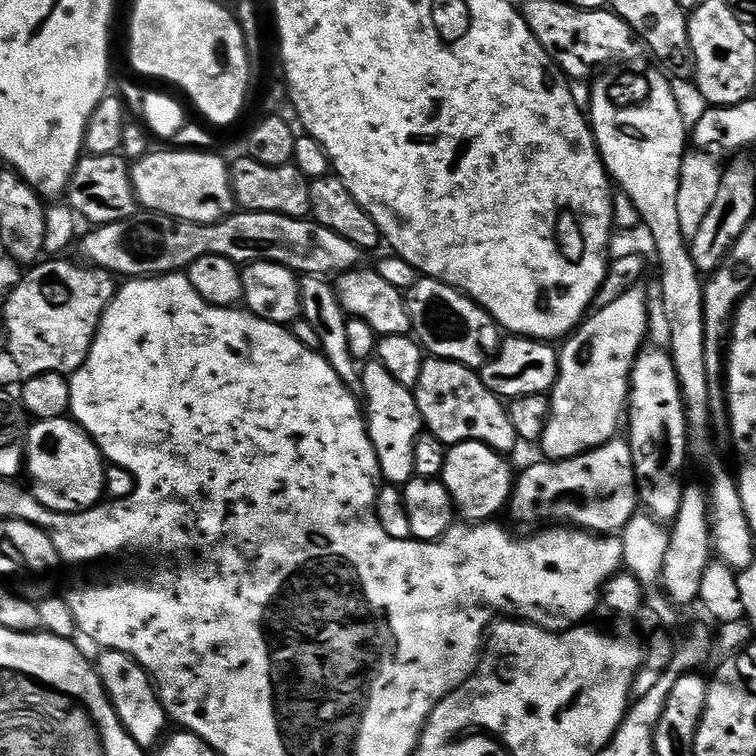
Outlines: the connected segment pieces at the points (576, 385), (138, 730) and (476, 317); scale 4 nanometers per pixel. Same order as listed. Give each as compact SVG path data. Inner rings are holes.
M632 286L627 289L620 297L608 304L597 307L596 309L563 341L564 349L559 349L558 355L560 358L560 365L558 366L558 374L556 381L550 393L550 414L546 422L546 428L538 441L538 447L544 451L543 455L550 460L569 460L575 456L581 456L583 452L588 452L591 448L597 448L602 444L608 443L617 435L616 427L621 427L622 417L626 412L626 405L628 402L628 385L632 378L632 363L636 361L636 355L639 354L642 345L645 343L644 335L648 332L648 296L642 289Z
M104 651L100 657L95 657L94 667L100 676L104 693L108 696L112 709L118 714L122 726L128 731L130 738L134 738L139 748L151 750L153 747L152 749L155 749L161 743L165 733L169 731L168 724L170 725L170 717L164 711L164 703L156 694L155 684L152 683L145 668L130 654Z
M418 278L406 290L412 332L429 357L453 360L473 370L479 370L496 355L502 343L502 329L480 304L441 280Z

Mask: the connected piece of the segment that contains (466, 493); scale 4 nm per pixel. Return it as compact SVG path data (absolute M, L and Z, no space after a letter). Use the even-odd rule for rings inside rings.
M462 442L448 448L443 482L452 499L453 509L465 521L488 522L500 511L505 511L514 487L514 471L505 457L482 442Z

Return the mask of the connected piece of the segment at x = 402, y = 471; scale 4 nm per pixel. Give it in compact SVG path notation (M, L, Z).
M368 362L363 365L360 374L362 408L366 413L368 437L378 454L380 475L389 485L403 486L416 476L414 470L414 442L422 431L420 411L416 405L413 389L402 386L386 366L379 362Z

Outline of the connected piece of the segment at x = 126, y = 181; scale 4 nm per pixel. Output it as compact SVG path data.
M117 154L101 156L81 155L74 174L68 183L66 203L73 213L85 216L89 225L113 224L137 215L138 201L132 185L132 170L129 161Z

